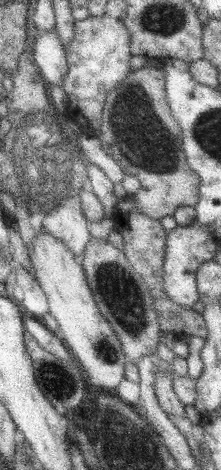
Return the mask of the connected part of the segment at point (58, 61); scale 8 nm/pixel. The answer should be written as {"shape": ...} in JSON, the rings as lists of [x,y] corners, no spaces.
{"shape":[[[51,29],[38,34],[29,49],[31,49],[32,60],[45,83],[61,86],[63,77],[67,75],[67,62],[57,31]]]}

